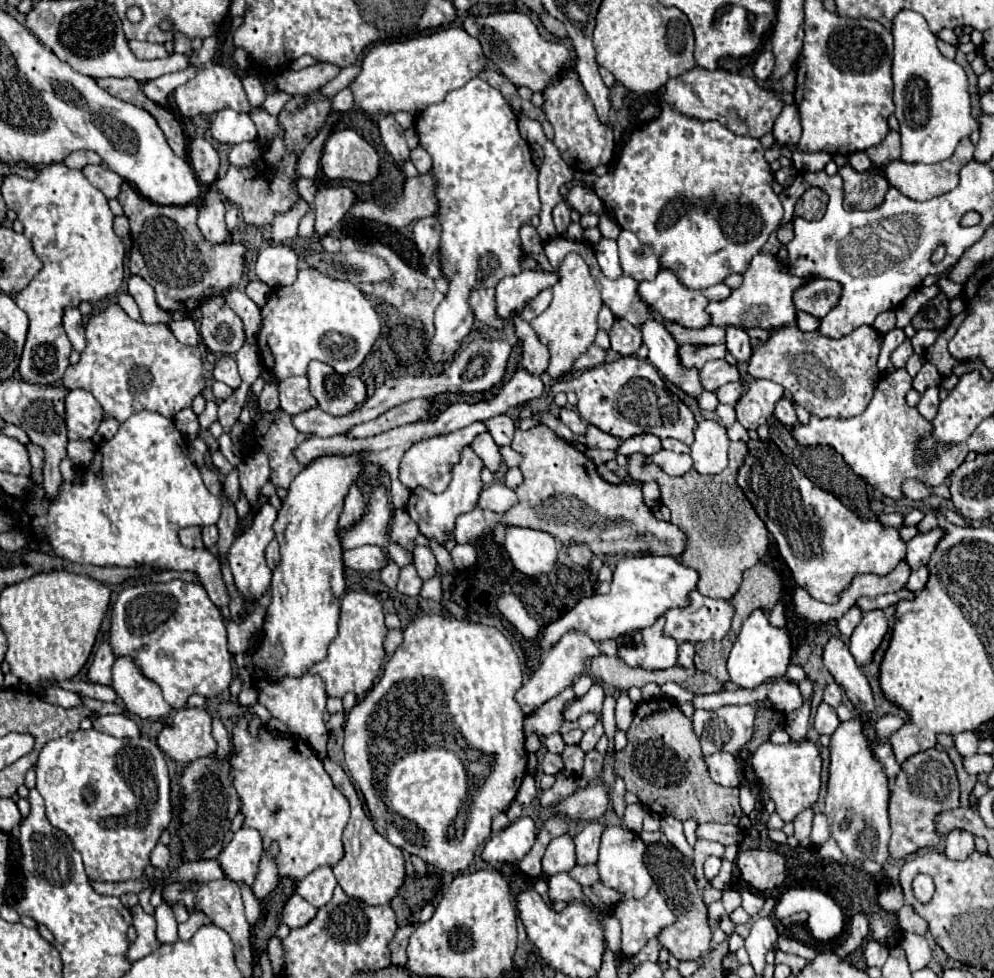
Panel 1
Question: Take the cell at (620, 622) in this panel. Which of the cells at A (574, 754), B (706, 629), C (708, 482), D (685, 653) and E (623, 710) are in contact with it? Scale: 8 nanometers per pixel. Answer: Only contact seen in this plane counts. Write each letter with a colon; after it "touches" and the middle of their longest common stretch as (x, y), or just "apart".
A: apart
B: touches (681, 607)
C: touches (690, 567)
D: apart
E: apart

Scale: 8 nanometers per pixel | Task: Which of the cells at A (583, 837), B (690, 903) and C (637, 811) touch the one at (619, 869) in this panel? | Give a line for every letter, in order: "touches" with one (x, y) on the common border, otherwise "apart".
A: touches (599, 845)
B: touches (646, 866)
C: touches (629, 829)

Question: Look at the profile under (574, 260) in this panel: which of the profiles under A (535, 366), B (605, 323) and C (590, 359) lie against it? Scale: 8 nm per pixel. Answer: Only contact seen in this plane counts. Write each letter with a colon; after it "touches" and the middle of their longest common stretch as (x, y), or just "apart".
A: touches (542, 343)
B: touches (596, 317)
C: touches (575, 359)

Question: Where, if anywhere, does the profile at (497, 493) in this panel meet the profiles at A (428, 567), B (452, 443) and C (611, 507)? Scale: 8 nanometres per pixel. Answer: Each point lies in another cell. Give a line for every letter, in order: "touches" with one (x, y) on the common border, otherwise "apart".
A: apart
B: apart
C: touches (501, 511)

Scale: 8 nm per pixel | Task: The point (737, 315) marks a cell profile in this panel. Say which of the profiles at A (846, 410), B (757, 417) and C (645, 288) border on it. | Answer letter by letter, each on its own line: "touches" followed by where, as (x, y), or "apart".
A: touches (785, 325)
B: apart
C: touches (714, 301)

